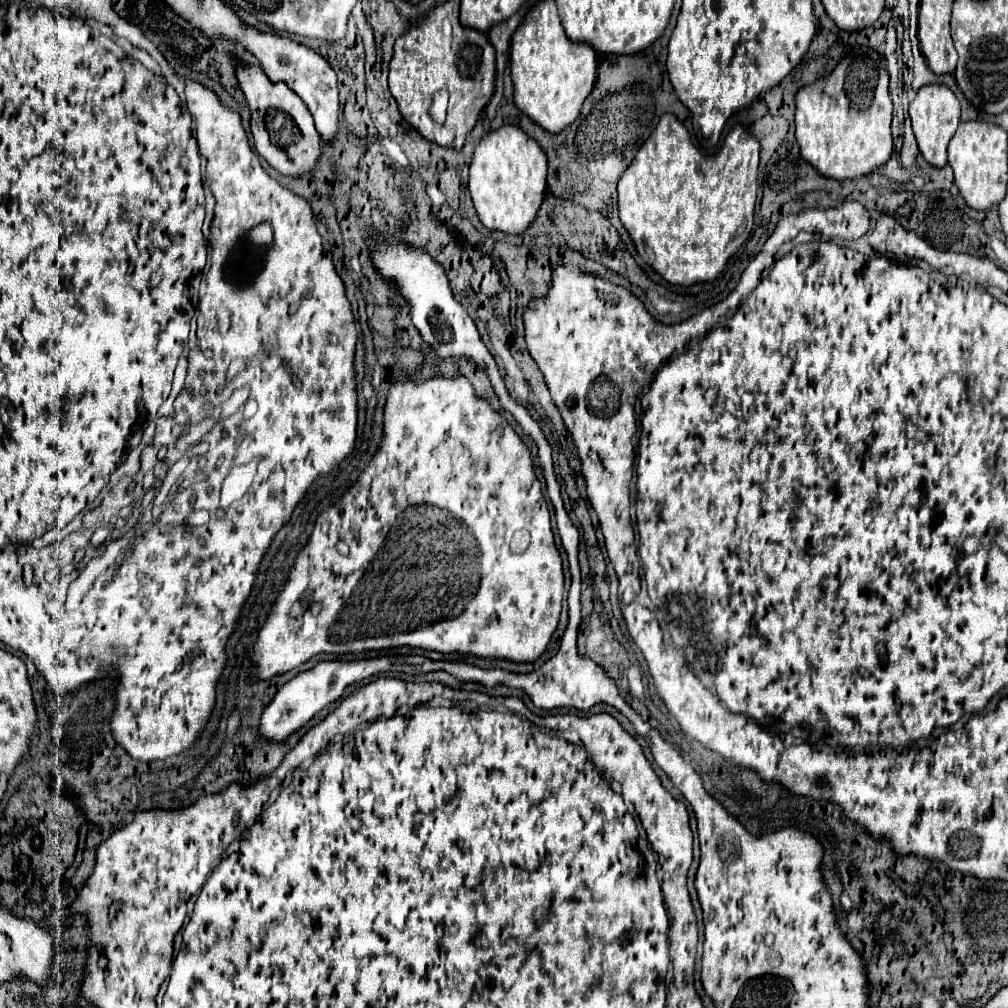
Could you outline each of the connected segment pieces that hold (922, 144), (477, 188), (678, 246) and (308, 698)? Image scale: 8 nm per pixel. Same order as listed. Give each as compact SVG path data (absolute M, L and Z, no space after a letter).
M924 85L910 103L910 121L922 157L934 167L944 167L948 163L946 161L948 141L952 139L960 123L960 103L956 95L946 85Z
M504 125L484 135L474 149L468 183L480 221L488 229L502 233L524 233L542 205L546 193L546 169L544 151L520 127Z
M672 113L660 117L656 129L638 149L634 161L618 181L618 215L630 233L638 255L668 283L688 287L714 281L738 247L748 239L758 197L758 155L760 143L740 125L726 135L724 147L718 153L702 155L690 141L688 129Z
M386 657L378 659L364 659L364 661L320 661L312 669L300 673L292 681L288 681L276 697L270 701L270 705L264 709L258 725L258 735L268 741L286 741L294 731L304 727L318 711L322 711L326 705L334 703L342 697L344 689L352 683L358 683L366 677L372 677L374 673L386 671Z

